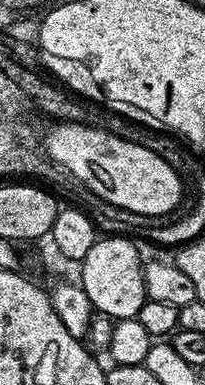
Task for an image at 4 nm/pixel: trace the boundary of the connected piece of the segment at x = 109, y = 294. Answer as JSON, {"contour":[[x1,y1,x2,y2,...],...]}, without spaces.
{"contour":[[109,234,97,238,94,249,79,260,80,276,78,282,84,288,86,297,90,297,93,308,104,315,109,315,112,321,135,319,148,298,144,284,144,263,140,259,140,251,131,243,131,238,123,234]]}

